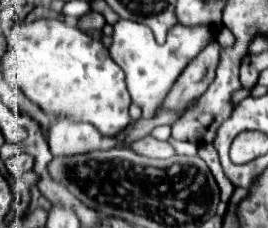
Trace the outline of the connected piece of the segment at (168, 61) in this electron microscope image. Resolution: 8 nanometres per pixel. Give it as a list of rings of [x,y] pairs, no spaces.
[[[118,20],[114,24],[112,44],[108,48],[110,58],[118,62],[120,68],[126,68],[126,76],[130,78],[130,98],[136,106],[142,108],[142,118],[154,117],[156,106],[162,102],[162,96],[170,90],[178,74],[186,68],[186,64],[204,50],[208,44],[208,38],[212,34],[210,26],[174,26],[168,32],[168,38],[164,44],[158,44],[150,32],[150,28],[132,22],[132,20]]]

